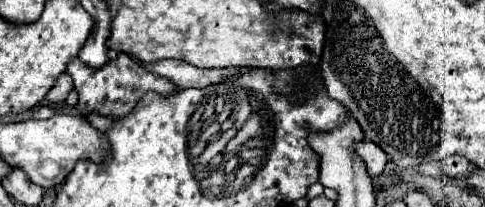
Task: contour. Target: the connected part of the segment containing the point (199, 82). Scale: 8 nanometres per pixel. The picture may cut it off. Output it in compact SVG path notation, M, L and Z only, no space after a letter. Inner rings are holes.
M165 59L157 63L145 65L151 73L157 73L161 77L167 77L173 81L179 89L189 89L189 87L209 87L223 83L225 79L233 79L237 75L237 69L197 69L185 61L175 61L175 59Z

